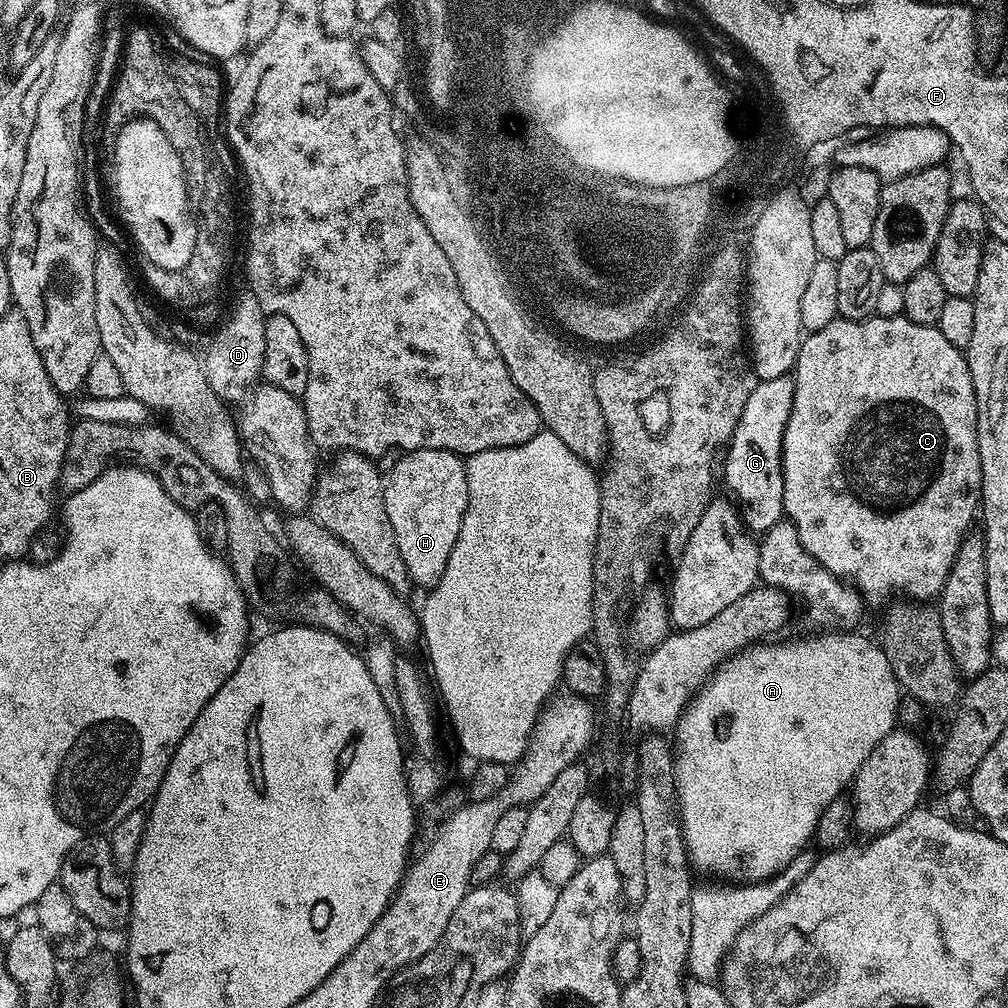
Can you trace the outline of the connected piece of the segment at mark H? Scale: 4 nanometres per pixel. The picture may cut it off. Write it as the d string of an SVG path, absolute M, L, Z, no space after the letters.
M418 448L414 452L410 452L399 457L401 460L392 468L392 473L387 473L386 483L384 484L384 501L386 502L386 514L390 518L390 526L394 526L394 538L398 542L398 550L402 550L402 560L406 562L406 570L408 571L411 583L428 584L434 586L442 578L442 574L446 574L446 562L450 562L450 552L454 550L454 544L458 542L458 534L462 526L462 520L468 510L468 466L465 457L457 452L450 450L442 450L441 448Z

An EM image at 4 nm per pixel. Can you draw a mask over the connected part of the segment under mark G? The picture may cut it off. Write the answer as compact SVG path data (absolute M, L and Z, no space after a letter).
M791 375L759 381L750 398L746 398L742 418L738 418L738 426L726 445L728 461L724 464L724 476L728 479L728 488L742 509L745 525L756 534L770 531L784 516L782 446L795 389L796 381Z

